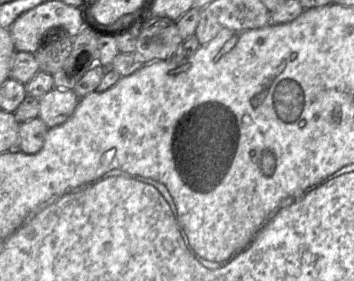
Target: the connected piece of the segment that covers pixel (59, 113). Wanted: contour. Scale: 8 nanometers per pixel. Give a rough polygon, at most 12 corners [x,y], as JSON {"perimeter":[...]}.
{"perimeter":[[52,88],[40,100],[39,118],[55,127],[73,114],[73,89]]}

